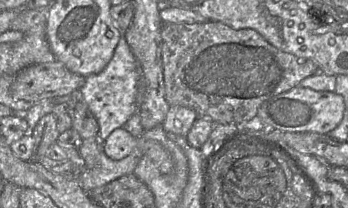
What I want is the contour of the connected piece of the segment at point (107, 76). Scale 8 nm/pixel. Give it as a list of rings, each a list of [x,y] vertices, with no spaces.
[[[122,35],[108,65],[100,73],[87,76],[80,89],[81,99],[98,121],[99,140],[105,140],[115,129],[123,127],[137,112],[137,82],[138,61]]]

